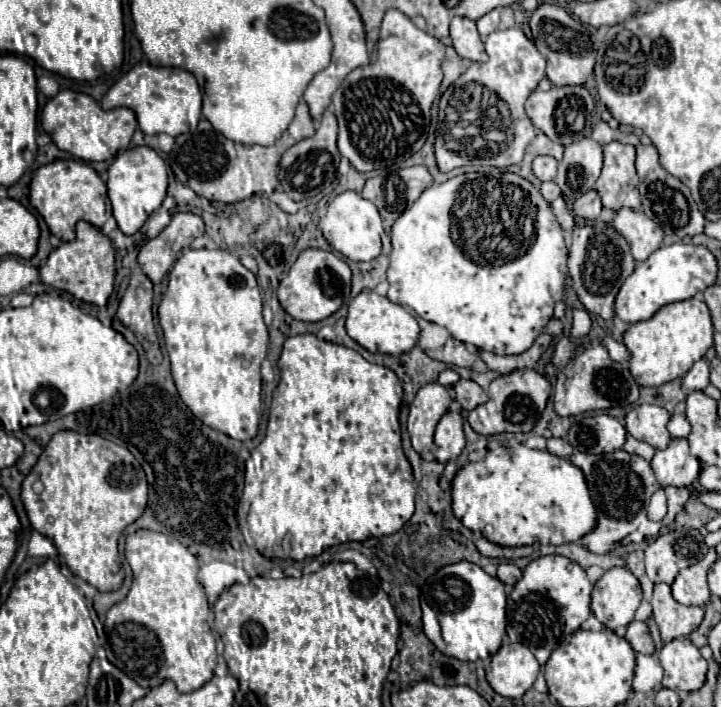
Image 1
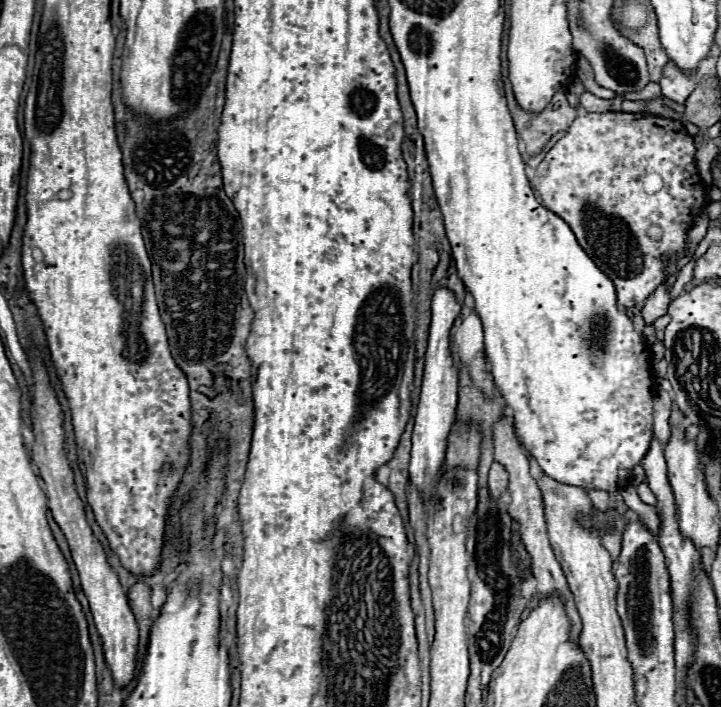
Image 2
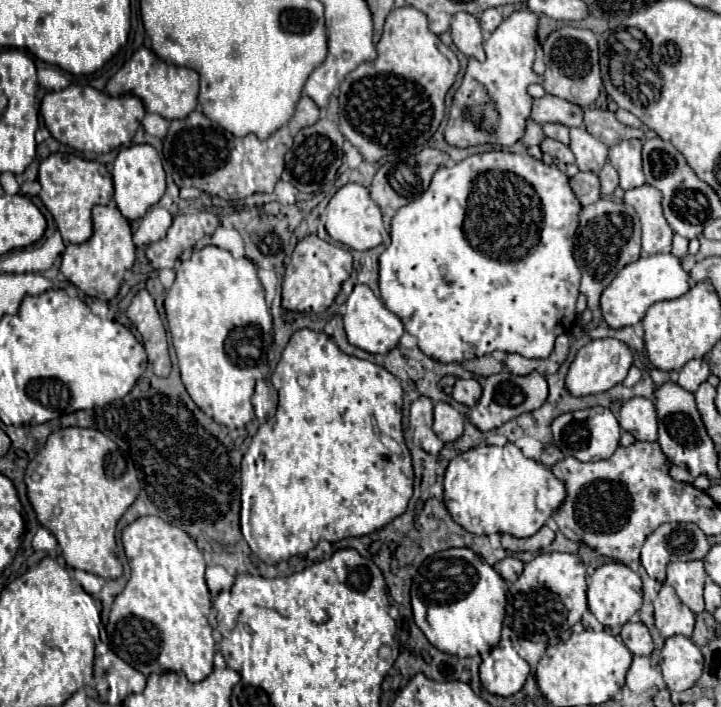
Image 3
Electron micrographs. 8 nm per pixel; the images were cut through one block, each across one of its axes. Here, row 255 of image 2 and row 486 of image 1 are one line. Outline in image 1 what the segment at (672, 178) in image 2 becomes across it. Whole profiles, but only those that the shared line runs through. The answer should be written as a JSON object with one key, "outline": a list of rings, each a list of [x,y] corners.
{"outline":[[[616,450],[612,454],[600,454],[600,456],[574,452],[570,456],[570,462],[584,472],[590,488],[590,496],[594,500],[594,506],[598,508],[598,524],[586,536],[582,536],[584,548],[594,554],[608,554],[620,542],[642,542],[658,536],[660,528],[672,524],[676,514],[684,510],[684,504],[690,498],[690,492],[686,488],[666,486],[664,492],[668,496],[668,514],[660,522],[650,522],[646,516],[648,502],[650,502],[650,496],[662,486],[658,484],[654,470],[644,458],[636,454],[628,454],[626,450]]]}

